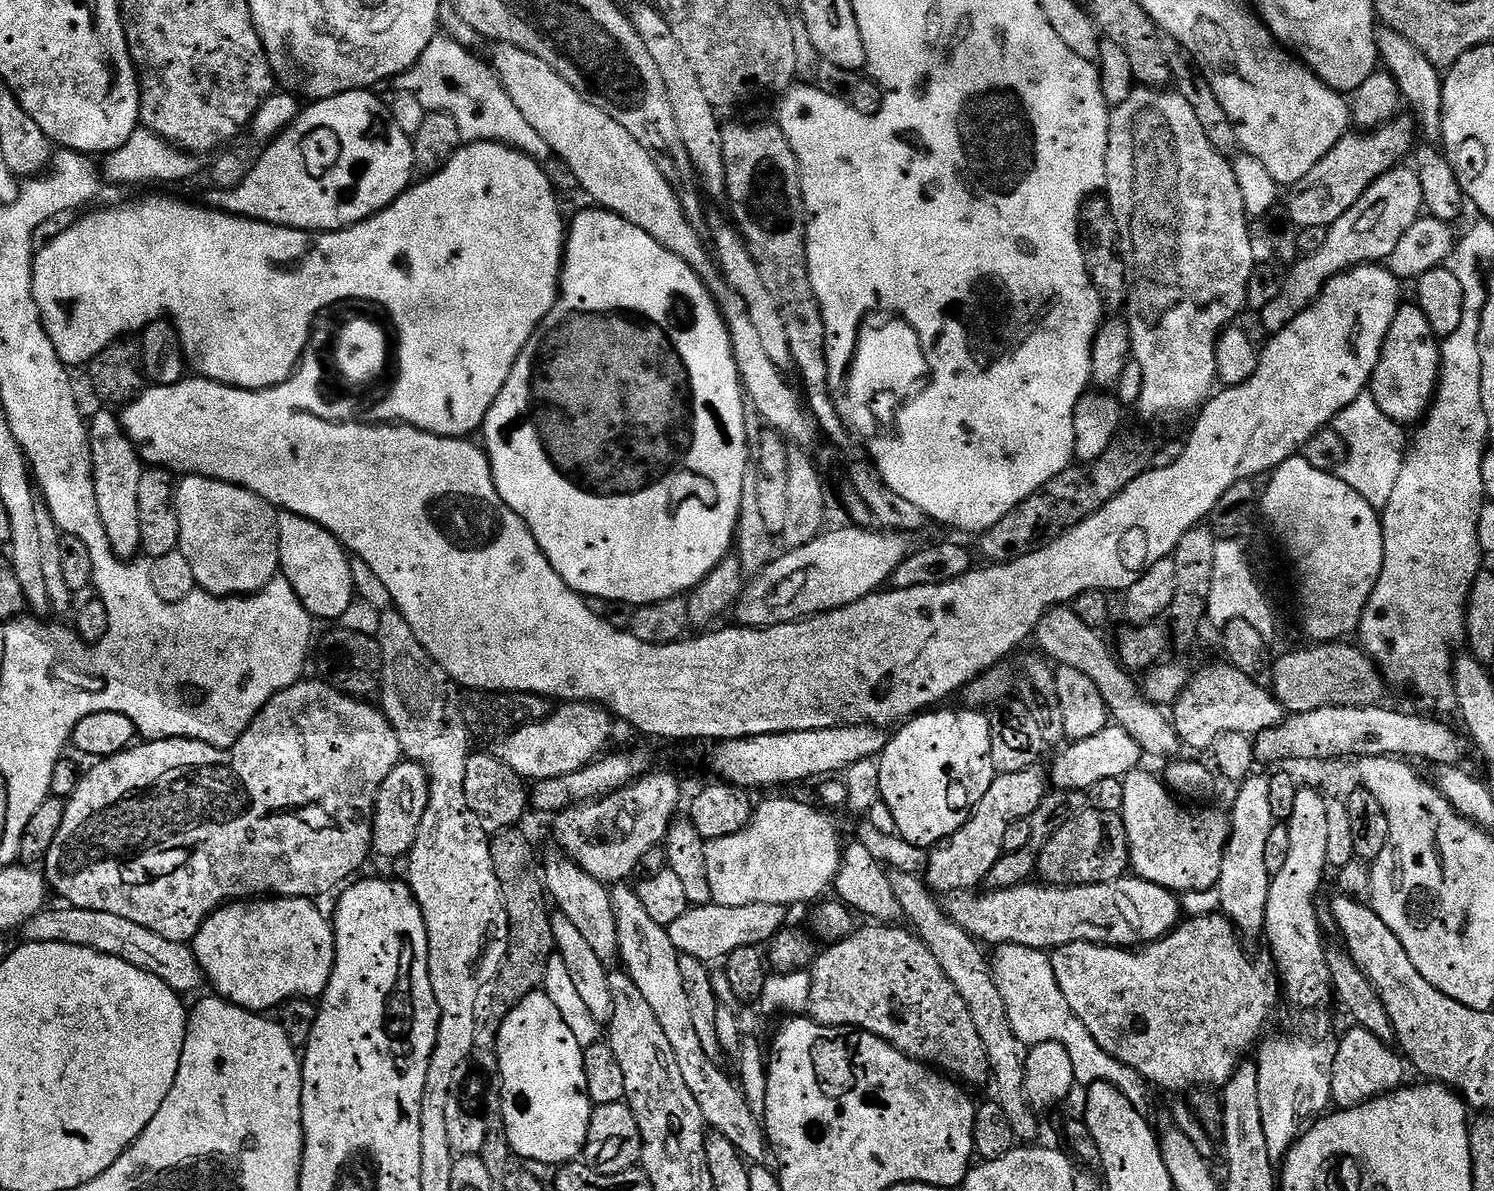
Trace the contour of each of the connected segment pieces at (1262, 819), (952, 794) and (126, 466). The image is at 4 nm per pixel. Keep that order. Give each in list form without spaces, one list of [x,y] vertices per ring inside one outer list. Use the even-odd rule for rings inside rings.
[[[1252,774],[1237,787],[1240,789],[1230,811],[1228,845],[1220,859],[1220,877],[1214,889],[1220,896],[1219,911],[1232,921],[1237,933],[1258,937],[1264,931],[1266,902],[1272,885],[1272,877],[1266,870],[1266,837],[1274,823],[1269,805],[1268,779],[1264,774]]]
[[[972,706],[959,707],[924,710],[901,723],[878,757],[880,799],[890,808],[898,835],[906,842],[925,850],[939,844],[947,836],[953,836],[967,822],[972,815],[972,808],[982,802],[982,794],[990,790],[998,775],[992,761],[987,715]]]
[[[104,410],[87,421],[88,449],[92,455],[92,477],[94,494],[98,498],[98,518],[106,530],[112,552],[120,560],[131,561],[141,551],[138,508],[139,480],[143,478],[145,465],[136,452],[135,446],[124,432],[124,426],[115,411]]]

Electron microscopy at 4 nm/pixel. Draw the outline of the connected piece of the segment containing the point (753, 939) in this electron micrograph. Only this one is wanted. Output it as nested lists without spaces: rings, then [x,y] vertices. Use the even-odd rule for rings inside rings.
[[[697,904],[689,906],[686,914],[667,925],[670,942],[674,942],[681,956],[698,958],[705,962],[723,961],[739,947],[757,947],[769,943],[773,936],[785,927],[783,904],[747,904],[746,906],[722,906],[721,904]]]

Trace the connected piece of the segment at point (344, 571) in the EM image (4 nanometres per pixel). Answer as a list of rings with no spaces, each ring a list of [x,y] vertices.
[[[281,511],[278,515],[278,542],[280,543],[280,572],[288,579],[290,586],[294,586],[294,594],[298,594],[302,606],[317,621],[339,621],[354,601],[350,574],[352,562],[344,545],[339,544],[327,530],[314,521],[286,511]]]

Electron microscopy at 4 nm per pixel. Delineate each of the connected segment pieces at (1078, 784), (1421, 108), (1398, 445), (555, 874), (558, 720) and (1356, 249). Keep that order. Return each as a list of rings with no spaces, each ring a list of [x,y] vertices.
[[[1109,726],[1090,738],[1065,743],[1060,750],[1052,760],[1050,784],[1053,789],[1064,793],[1080,794],[1083,788],[1092,788],[1103,780],[1119,781],[1141,767],[1142,753],[1138,742],[1134,742],[1134,738],[1130,738],[1130,734],[1119,726]]]
[[[1380,26],[1376,30],[1376,55],[1379,63],[1388,71],[1390,75],[1396,79],[1396,85],[1400,87],[1400,95],[1403,103],[1413,108],[1414,119],[1418,125],[1419,131],[1422,133],[1423,139],[1428,142],[1439,141],[1442,137],[1442,72],[1441,69],[1434,67],[1430,62],[1430,58],[1426,58],[1422,54],[1422,50],[1418,50],[1418,46],[1414,46],[1414,42],[1402,38],[1402,34],[1398,34],[1394,30]]]
[[[1366,390],[1346,410],[1336,415],[1334,421],[1336,433],[1346,442],[1348,447],[1349,465],[1364,468],[1364,484],[1360,488],[1362,498],[1370,502],[1370,506],[1377,510],[1384,509],[1390,502],[1390,494],[1394,494],[1394,485],[1398,482],[1398,474],[1402,474],[1404,453],[1406,451],[1405,429],[1396,424],[1386,414],[1382,414],[1382,406],[1374,402],[1371,391]]]
[[[555,854],[542,864],[542,883],[547,895],[557,904],[559,915],[570,918],[574,927],[581,932],[582,938],[605,962],[617,959],[620,947],[616,941],[616,912],[612,908],[609,889],[601,880],[586,874],[567,855]]]
[[[564,702],[542,722],[516,728],[507,736],[497,739],[494,755],[528,782],[574,774],[593,763],[605,751],[603,748],[612,736],[612,724],[612,713],[599,704]]]
[[[1394,167],[1378,177],[1346,214],[1327,227],[1326,243],[1314,250],[1314,254],[1297,259],[1295,265],[1287,269],[1288,277],[1283,277],[1278,298],[1258,312],[1268,334],[1278,333],[1294,322],[1298,314],[1319,298],[1329,280],[1362,264],[1387,261],[1388,256],[1394,254],[1394,246],[1402,242],[1402,234],[1406,234],[1406,230],[1410,230],[1425,211],[1419,174],[1415,167],[1406,167]]]

